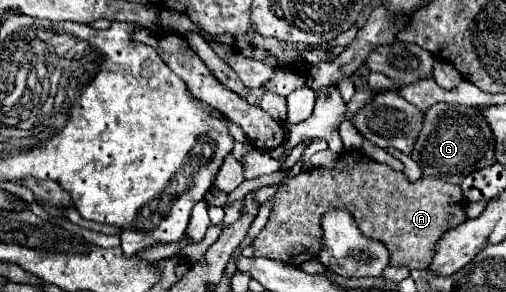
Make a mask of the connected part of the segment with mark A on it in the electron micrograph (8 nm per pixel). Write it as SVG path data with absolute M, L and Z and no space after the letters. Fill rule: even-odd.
M342 151L338 163L332 169L326 167L314 167L308 171L298 173L296 177L284 181L280 189L268 199L272 201L270 217L260 235L252 241L254 257L268 257L276 261L284 261L288 265L300 267L304 261L316 259L322 251L322 215L330 209L346 209L354 217L358 229L362 235L380 241L386 245L390 253L390 265L406 267L406 269L428 269L430 263L430 251L446 233L448 229L458 227L468 219L466 205L468 201L462 195L462 189L458 185L446 183L442 179L430 179L422 177L416 183L408 183L406 177L400 171L394 171L392 167L378 163L374 159L368 159L362 151Z

